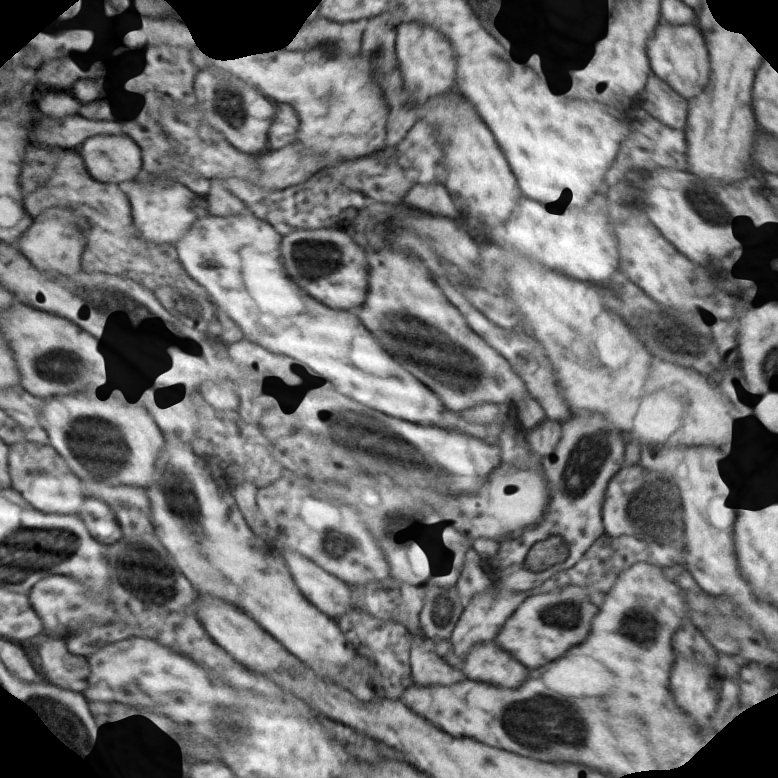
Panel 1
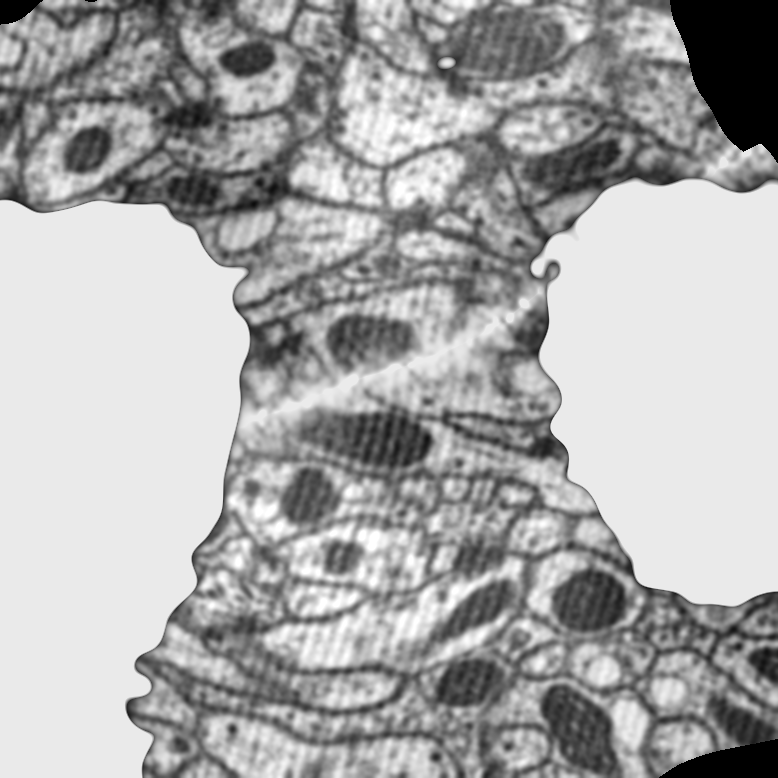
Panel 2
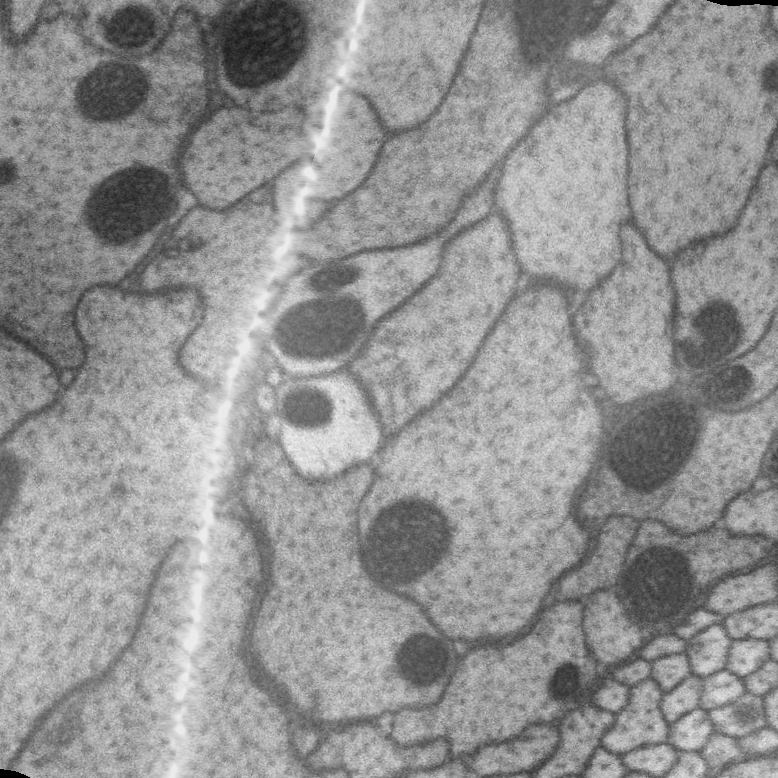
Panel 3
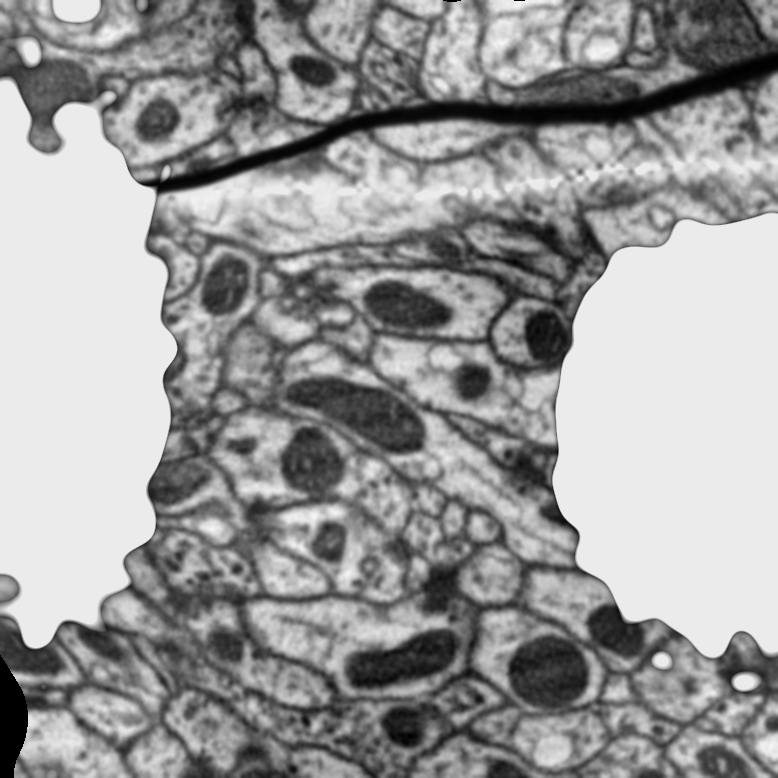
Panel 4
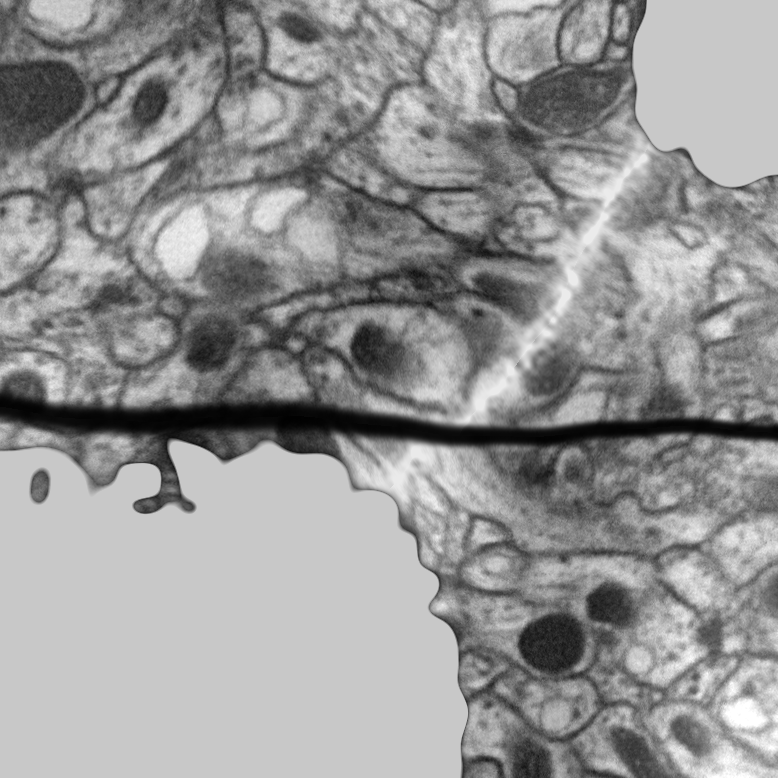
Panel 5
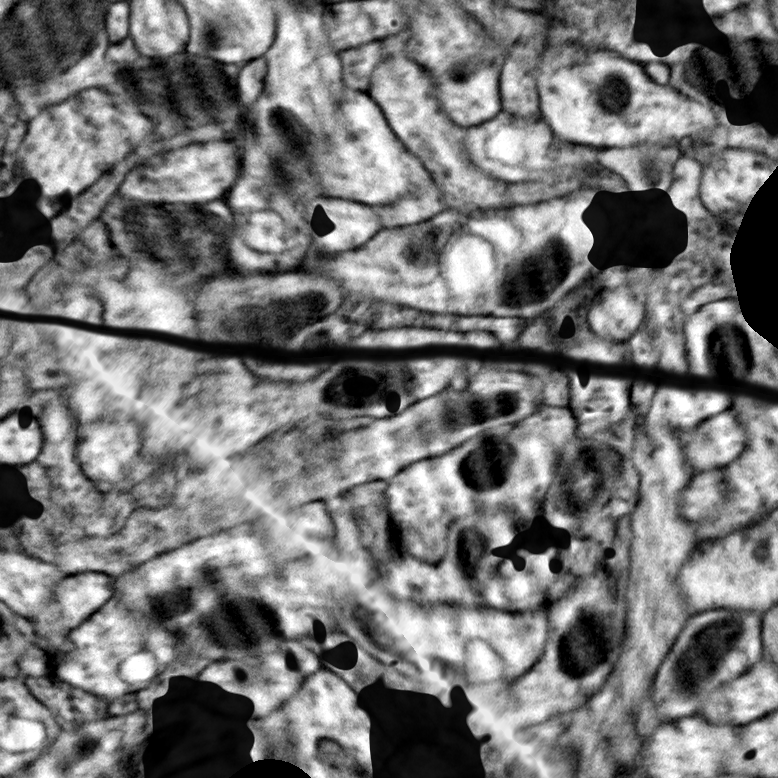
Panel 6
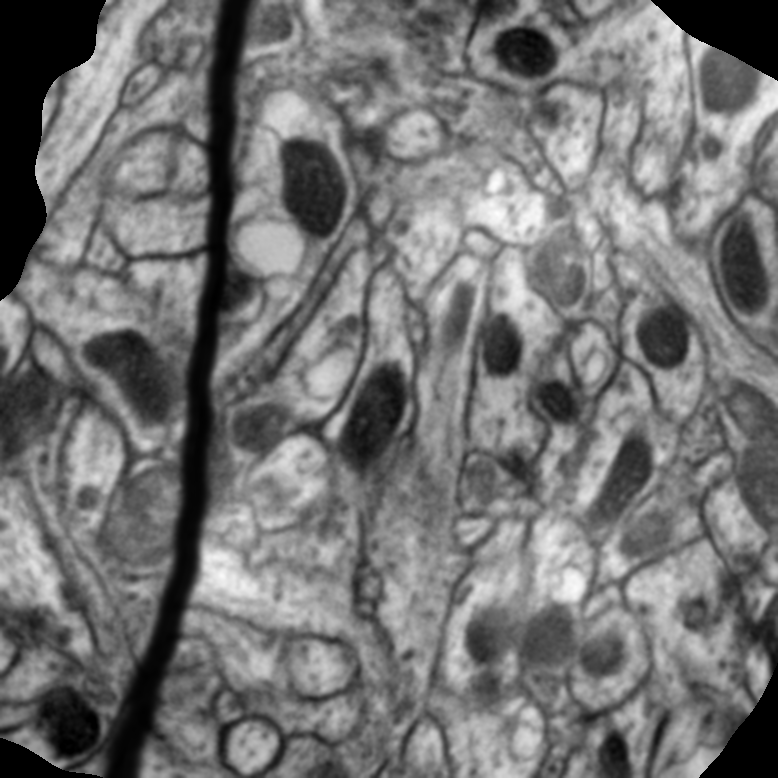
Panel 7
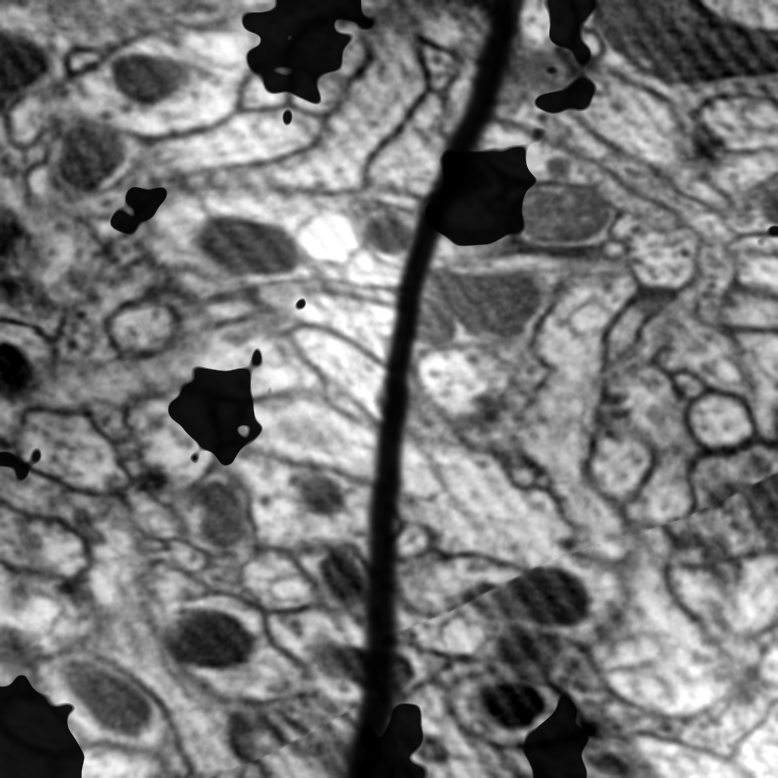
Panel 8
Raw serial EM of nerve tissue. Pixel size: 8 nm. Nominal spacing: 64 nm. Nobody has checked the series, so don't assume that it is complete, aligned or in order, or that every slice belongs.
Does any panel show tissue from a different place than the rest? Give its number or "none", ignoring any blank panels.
3

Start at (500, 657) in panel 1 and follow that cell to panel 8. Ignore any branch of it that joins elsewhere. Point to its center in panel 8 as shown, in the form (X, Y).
(33, 494)

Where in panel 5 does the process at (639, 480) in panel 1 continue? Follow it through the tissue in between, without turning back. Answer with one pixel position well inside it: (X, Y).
(142, 341)

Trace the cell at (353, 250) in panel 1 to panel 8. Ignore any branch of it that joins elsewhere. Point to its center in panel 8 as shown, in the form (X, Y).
(461, 382)

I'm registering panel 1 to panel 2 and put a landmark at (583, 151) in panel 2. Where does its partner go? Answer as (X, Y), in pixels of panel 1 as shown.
(393, 62)

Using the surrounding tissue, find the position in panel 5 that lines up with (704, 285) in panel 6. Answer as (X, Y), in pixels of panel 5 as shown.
(46, 335)

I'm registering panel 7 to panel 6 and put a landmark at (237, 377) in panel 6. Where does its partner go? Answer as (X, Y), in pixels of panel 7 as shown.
(284, 540)

